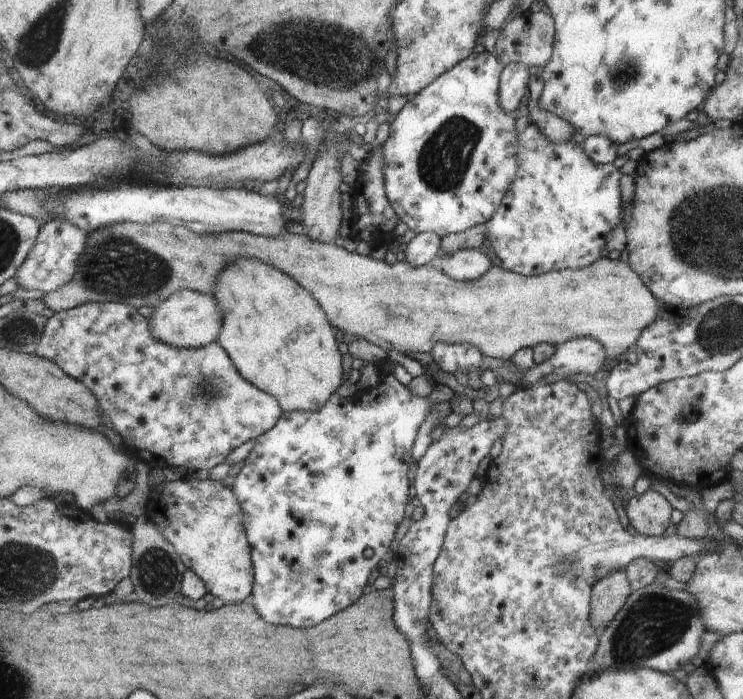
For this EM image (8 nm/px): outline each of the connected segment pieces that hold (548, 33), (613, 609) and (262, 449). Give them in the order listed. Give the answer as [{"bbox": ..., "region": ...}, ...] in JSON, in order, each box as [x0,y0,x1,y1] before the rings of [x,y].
[{"bbox":[494,9,555,67],"region":[[[526,9],[521,14],[513,14],[497,32],[496,50],[494,54],[499,58],[500,62],[506,66],[510,63],[522,63],[528,67],[531,66],[546,66],[549,58],[553,53],[553,44],[555,39],[555,22],[550,13],[543,11],[532,12]]]},{"bbox":[591,571,631,630],"region":[[[626,571],[607,574],[596,582],[591,593],[591,625],[604,630],[619,614],[631,596],[631,583]]]},{"bbox":[231,373,434,628],"region":[[[381,373],[378,384],[373,388],[359,391],[355,397],[339,397],[334,395],[326,402],[322,410],[283,412],[278,424],[256,437],[255,446],[244,460],[244,466],[236,475],[231,489],[235,491],[236,498],[242,503],[244,518],[246,519],[247,539],[251,545],[251,561],[253,564],[253,587],[251,590],[252,606],[260,610],[262,618],[268,618],[268,622],[276,624],[288,624],[296,628],[308,628],[316,626],[322,620],[330,618],[332,614],[348,608],[352,602],[356,602],[362,596],[362,588],[368,584],[370,572],[378,566],[382,556],[390,552],[390,544],[394,540],[394,532],[398,524],[404,518],[404,508],[408,504],[408,492],[410,492],[410,444],[416,438],[416,432],[420,424],[429,415],[434,405],[429,404],[429,398],[418,398],[408,392],[406,385],[402,386],[394,374]]]}]

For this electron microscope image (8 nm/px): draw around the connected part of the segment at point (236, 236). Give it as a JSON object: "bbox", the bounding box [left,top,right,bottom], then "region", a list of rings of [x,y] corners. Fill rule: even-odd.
{"bbox":[43,220,662,362],"region":[[[156,220],[153,223],[140,224],[140,222],[126,221],[125,223],[118,223],[115,225],[107,226],[104,229],[98,229],[89,233],[90,240],[87,244],[87,250],[80,258],[80,266],[78,273],[75,277],[62,289],[58,289],[54,293],[44,293],[43,301],[46,308],[50,308],[55,311],[69,311],[77,309],[79,306],[93,303],[93,302],[123,302],[136,308],[142,308],[142,306],[151,306],[157,309],[160,305],[167,301],[167,298],[180,292],[184,289],[190,289],[196,292],[201,292],[205,295],[214,294],[216,278],[218,274],[224,270],[225,266],[232,263],[236,258],[258,259],[262,262],[271,264],[286,274],[291,275],[296,282],[299,282],[311,295],[319,302],[319,305],[323,307],[324,311],[327,311],[328,318],[330,319],[332,326],[340,328],[348,332],[353,338],[363,338],[366,342],[374,344],[374,347],[384,348],[384,350],[398,350],[402,353],[410,352],[431,352],[432,347],[437,343],[465,343],[475,347],[478,347],[486,356],[492,356],[496,360],[505,360],[510,362],[513,354],[518,352],[521,348],[534,348],[536,344],[542,344],[542,342],[548,342],[548,344],[555,344],[559,347],[566,341],[572,339],[579,339],[582,337],[595,338],[604,345],[607,352],[607,362],[609,359],[618,358],[621,359],[625,356],[628,350],[632,349],[632,346],[636,345],[643,330],[654,324],[656,318],[660,318],[662,313],[662,304],[652,294],[651,289],[642,281],[639,275],[629,263],[625,263],[620,259],[613,260],[607,255],[604,258],[599,258],[592,265],[585,266],[581,269],[562,269],[551,271],[543,275],[524,276],[509,270],[504,267],[491,266],[485,273],[482,273],[476,280],[471,281],[459,281],[444,274],[444,271],[437,270],[432,265],[424,265],[423,267],[413,267],[406,261],[398,261],[396,264],[390,266],[385,261],[377,261],[371,257],[365,257],[356,252],[349,252],[344,247],[335,245],[333,243],[321,243],[313,241],[306,235],[295,235],[294,233],[284,233],[277,237],[267,237],[262,235],[255,235],[244,231],[224,231],[222,233],[196,233],[190,230],[188,227],[176,226],[165,220]]]}

